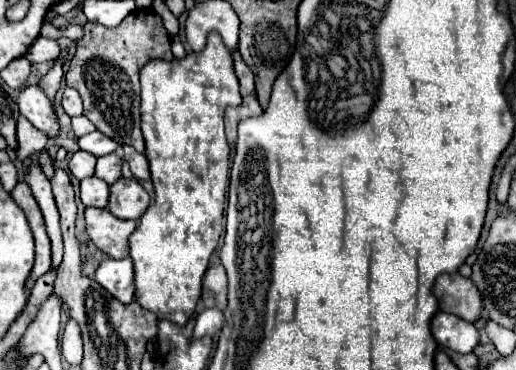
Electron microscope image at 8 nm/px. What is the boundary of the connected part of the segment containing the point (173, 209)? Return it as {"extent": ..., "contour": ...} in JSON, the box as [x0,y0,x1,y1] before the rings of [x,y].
{"extent":[129,32,241,326],"contour":[[[209,32],[201,52],[187,52],[181,60],[151,60],[141,68],[139,76],[141,132],[155,186],[155,204],[147,208],[137,230],[129,238],[131,260],[135,264],[135,302],[157,314],[159,320],[171,320],[177,326],[185,326],[201,298],[201,280],[223,230],[223,202],[229,186],[229,146],[223,130],[223,112],[227,106],[237,106],[241,102],[239,82],[233,70],[231,52],[217,32]]]}

